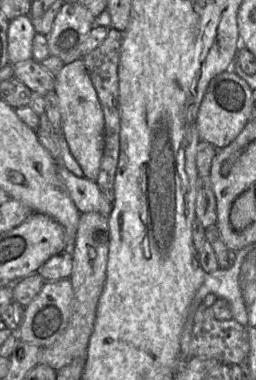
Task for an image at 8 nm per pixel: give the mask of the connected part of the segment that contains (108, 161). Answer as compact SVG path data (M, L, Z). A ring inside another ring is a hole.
M111 28L104 41L93 51L82 57L86 70L97 92L104 115L104 150L96 184L109 201L114 201L115 176L120 151L120 112L118 65L120 60L123 32Z

